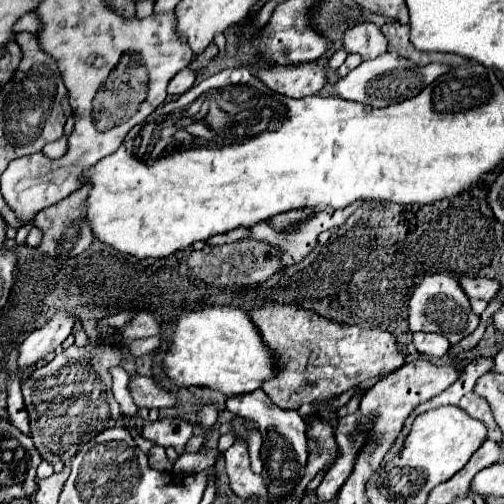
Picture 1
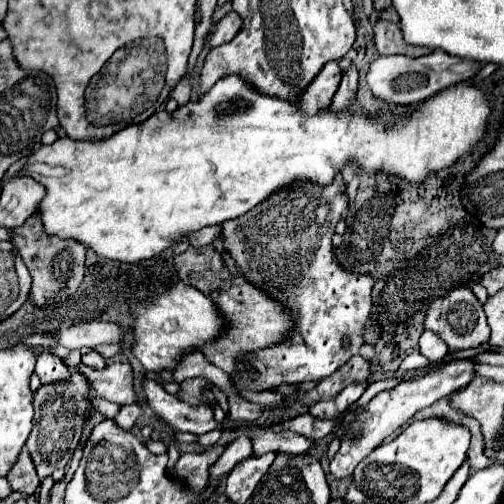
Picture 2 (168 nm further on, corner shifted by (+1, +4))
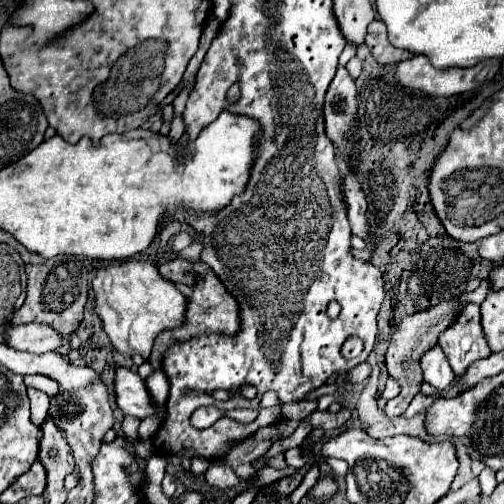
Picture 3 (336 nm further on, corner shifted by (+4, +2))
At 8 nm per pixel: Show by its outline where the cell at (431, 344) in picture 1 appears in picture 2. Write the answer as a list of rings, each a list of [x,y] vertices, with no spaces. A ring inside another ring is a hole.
[[[423,331],[419,337],[419,351],[421,355],[425,355],[433,365],[441,363],[445,359],[445,353],[449,351],[445,341],[441,341],[441,337],[437,337],[435,333]]]

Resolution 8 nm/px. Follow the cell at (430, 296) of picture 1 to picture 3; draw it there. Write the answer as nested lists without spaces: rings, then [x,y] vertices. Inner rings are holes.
[[[468,303],[456,323],[440,335],[438,343],[458,377],[462,377],[474,361],[488,357],[492,351],[478,323],[478,305]]]

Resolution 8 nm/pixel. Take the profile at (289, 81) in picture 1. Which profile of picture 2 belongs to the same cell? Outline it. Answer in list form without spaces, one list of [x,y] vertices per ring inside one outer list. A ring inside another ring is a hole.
[[[329,61],[319,75],[303,89],[299,95],[299,105],[305,107],[305,113],[317,113],[317,109],[327,107],[337,91],[337,85],[341,81],[341,69],[337,61]]]

